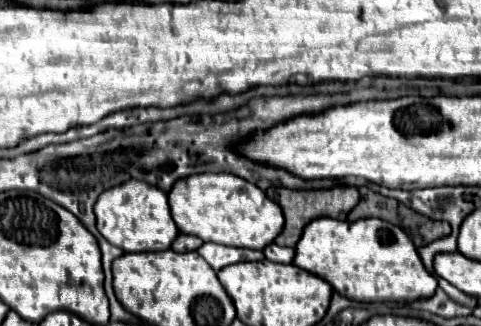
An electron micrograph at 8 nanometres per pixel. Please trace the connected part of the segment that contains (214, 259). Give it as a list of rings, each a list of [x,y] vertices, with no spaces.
[[[204,243],[198,253],[210,263],[214,271],[220,271],[226,265],[240,263],[240,261],[262,261],[264,253],[262,251],[246,251],[246,249],[236,249],[236,247],[214,247],[214,243]]]

